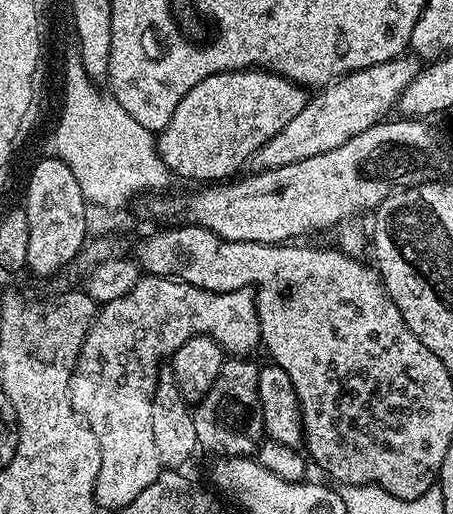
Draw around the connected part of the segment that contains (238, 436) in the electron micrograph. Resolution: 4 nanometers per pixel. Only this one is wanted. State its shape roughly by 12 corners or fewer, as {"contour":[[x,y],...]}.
{"contour":[[225,357],[195,403],[200,446],[255,455],[265,437],[260,366]]}

